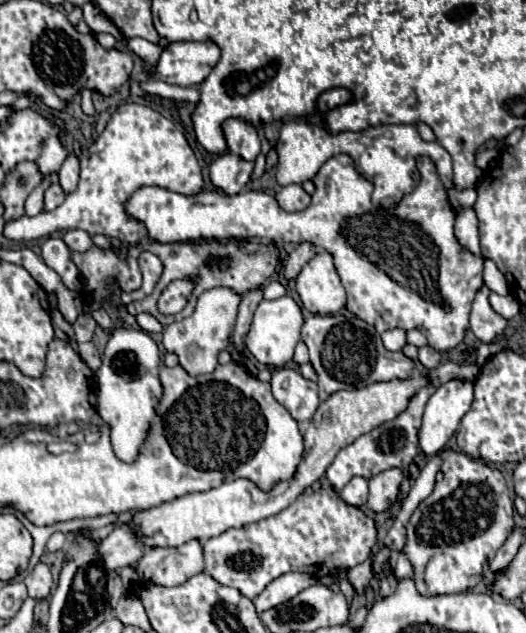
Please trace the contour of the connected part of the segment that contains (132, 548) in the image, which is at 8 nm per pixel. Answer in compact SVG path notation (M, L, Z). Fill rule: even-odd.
M128 523L116 527L98 545L98 555L108 569L122 569L128 565L134 567L140 561L142 553L144 553L144 549L138 543L136 535L130 531Z

